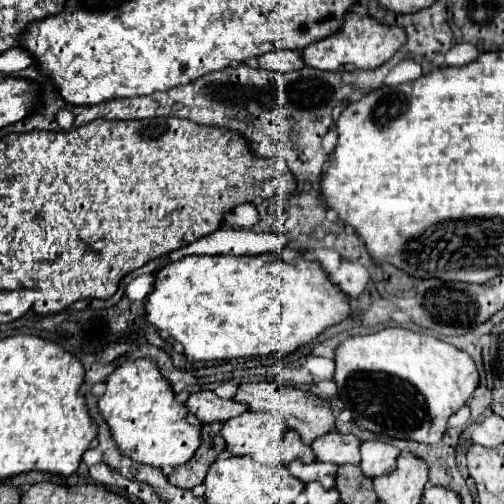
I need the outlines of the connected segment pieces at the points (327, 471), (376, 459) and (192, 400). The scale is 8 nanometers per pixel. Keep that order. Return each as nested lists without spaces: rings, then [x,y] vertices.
[[[314,461],[314,463],[292,463],[290,471],[296,479],[300,479],[302,483],[310,483],[310,481],[318,481],[322,483],[322,487],[328,487],[332,489],[334,487],[334,475],[336,475],[336,465],[332,463],[320,463],[320,461]]]
[[[366,441],[360,447],[362,453],[362,461],[360,461],[360,469],[366,477],[374,479],[378,475],[388,475],[390,471],[394,471],[396,467],[396,457],[398,457],[398,449],[380,441]]]
[[[214,391],[192,393],[184,405],[192,415],[196,415],[196,419],[200,419],[200,423],[228,421],[248,409],[246,405],[232,399],[220,399],[218,395],[214,395]]]

